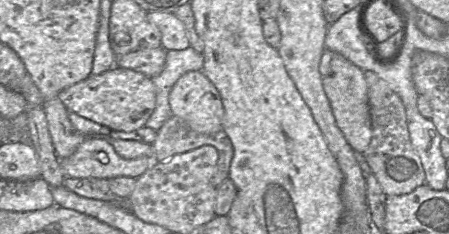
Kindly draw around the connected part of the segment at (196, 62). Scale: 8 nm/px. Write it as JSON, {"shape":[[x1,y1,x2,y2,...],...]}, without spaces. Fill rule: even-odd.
{"shape":[[191,46,184,50,168,50,163,71,151,78,156,87,156,106,145,127,158,131,172,116,169,94,176,81,186,72,201,71,204,56]]}

